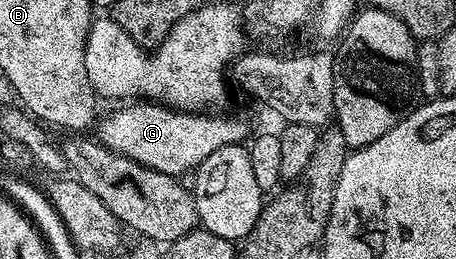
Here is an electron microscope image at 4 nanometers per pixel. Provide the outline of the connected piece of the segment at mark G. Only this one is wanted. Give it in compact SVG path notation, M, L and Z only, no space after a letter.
M136 101L121 107L124 107L121 111L112 111L104 120L99 120L99 142L158 173L179 177L187 171L195 171L214 149L243 144L249 138L247 125L236 115L227 119L224 115L212 115L216 113L178 111L155 101Z

